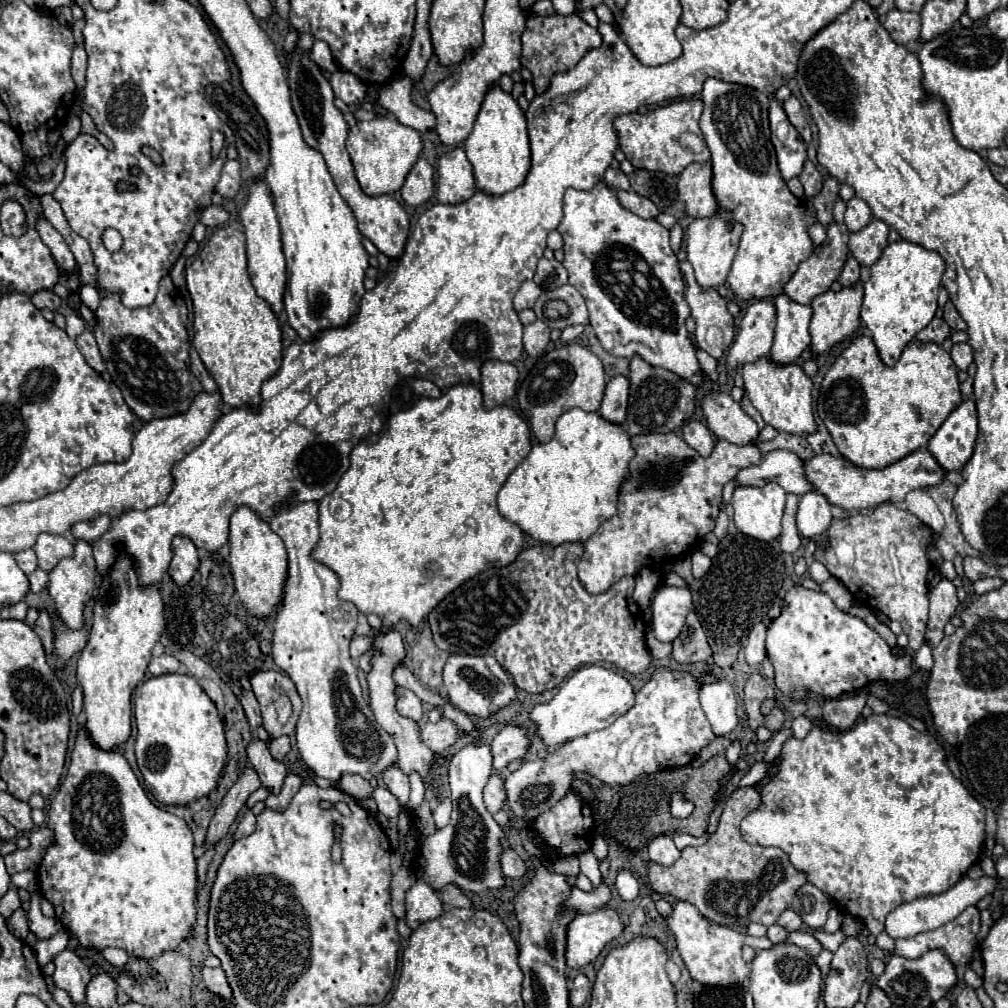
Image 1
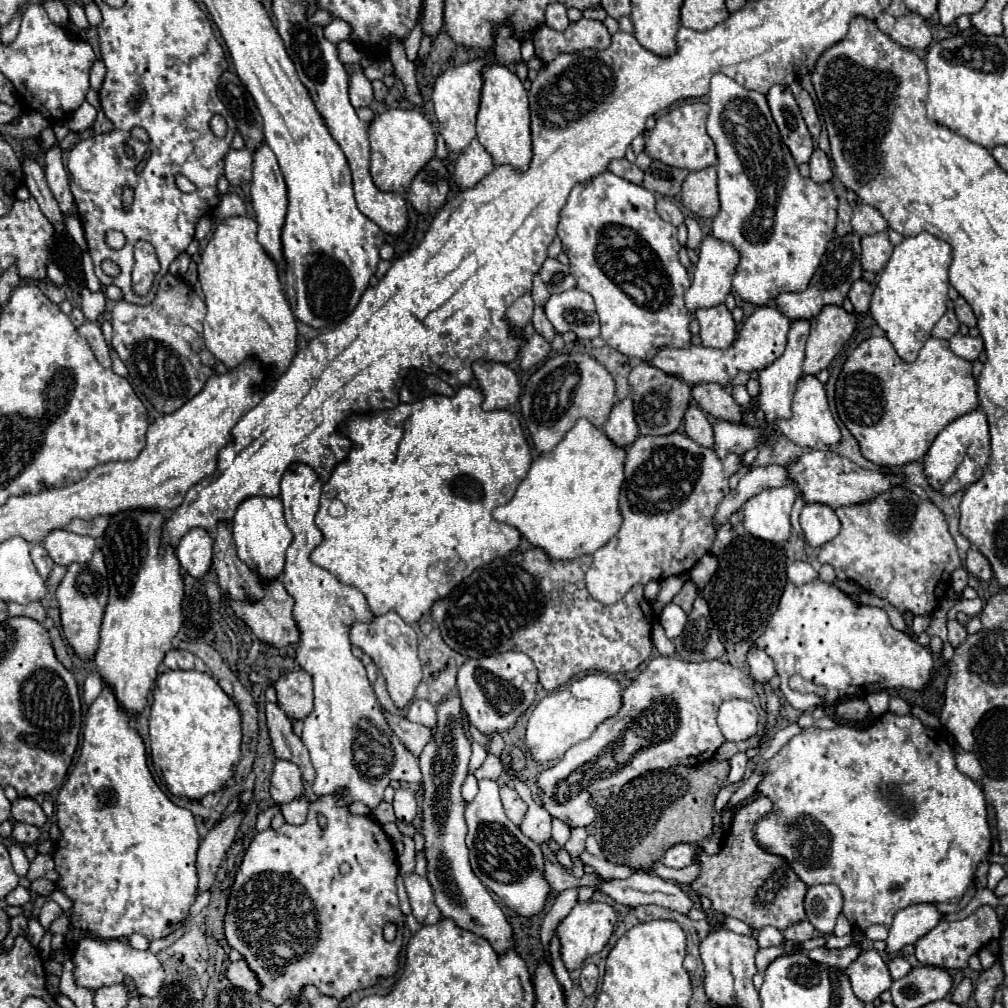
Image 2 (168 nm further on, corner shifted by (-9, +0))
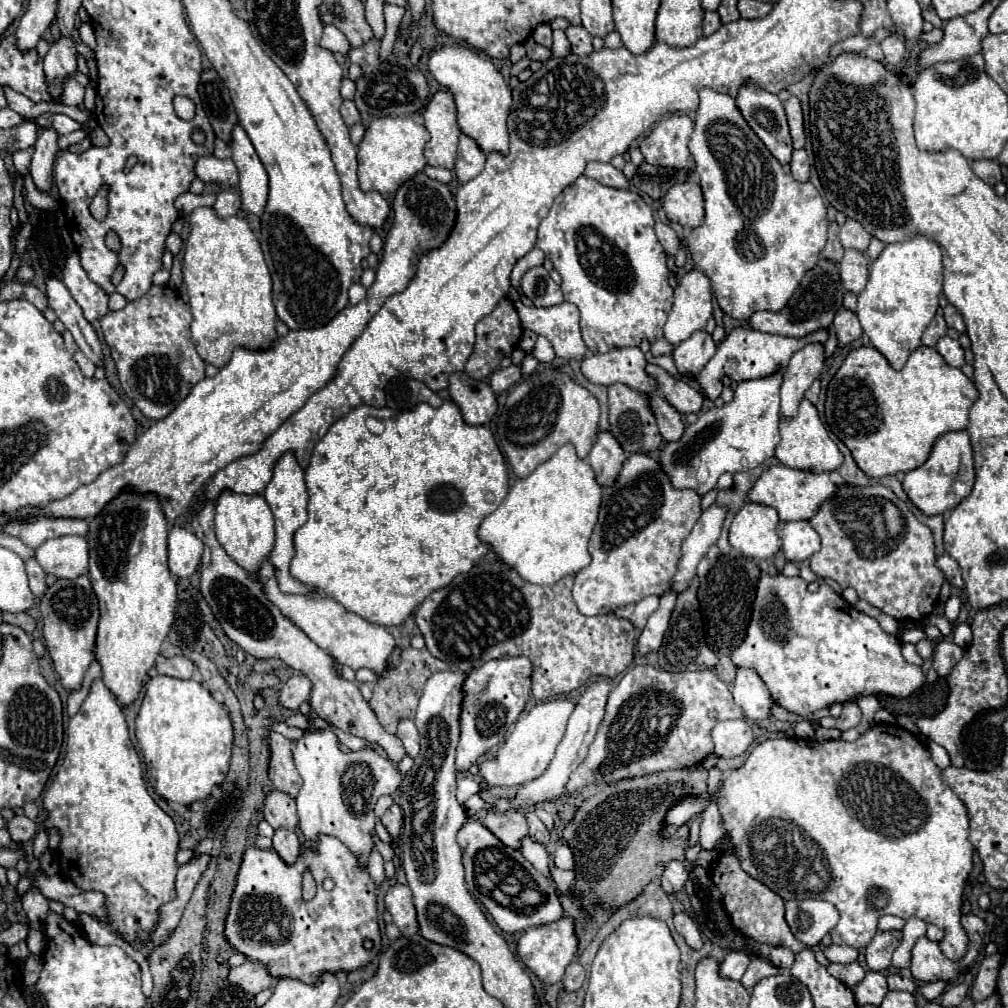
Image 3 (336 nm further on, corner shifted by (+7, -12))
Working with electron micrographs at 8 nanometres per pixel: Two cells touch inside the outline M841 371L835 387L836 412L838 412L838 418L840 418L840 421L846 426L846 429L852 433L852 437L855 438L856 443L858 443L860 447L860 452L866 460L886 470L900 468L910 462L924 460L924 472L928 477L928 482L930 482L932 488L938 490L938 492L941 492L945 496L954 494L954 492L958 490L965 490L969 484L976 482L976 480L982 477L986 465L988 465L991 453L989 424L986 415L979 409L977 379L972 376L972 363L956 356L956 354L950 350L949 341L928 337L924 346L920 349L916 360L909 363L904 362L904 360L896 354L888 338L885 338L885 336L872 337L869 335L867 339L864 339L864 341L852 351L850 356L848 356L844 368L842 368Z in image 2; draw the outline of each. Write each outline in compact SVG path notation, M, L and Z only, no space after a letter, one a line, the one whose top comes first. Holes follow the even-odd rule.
M868 336L867 339L864 339L862 343L855 348L850 356L848 356L844 368L842 368L840 376L838 376L838 382L836 382L835 387L835 397L836 397L836 412L838 412L838 418L843 422L846 429L852 433L852 437L855 438L856 443L860 447L860 452L862 456L872 462L877 464L878 467L882 469L892 469L900 468L901 466L907 465L910 462L921 461L925 459L925 454L928 453L930 445L936 439L936 436L940 434L940 431L948 426L950 422L960 418L963 414L970 412L971 410L979 409L979 400L977 397L977 379L972 376L972 363L964 358L956 356L949 347L949 341L942 340L938 338L928 337L924 343L924 346L920 349L918 357L914 362L904 362L898 354L894 351L894 347L890 343L888 338L883 337L872 337Z
M975 409L963 414L945 426L936 436L928 453L925 454L924 472L932 488L945 496L965 490L984 474L991 453L989 424L982 410Z

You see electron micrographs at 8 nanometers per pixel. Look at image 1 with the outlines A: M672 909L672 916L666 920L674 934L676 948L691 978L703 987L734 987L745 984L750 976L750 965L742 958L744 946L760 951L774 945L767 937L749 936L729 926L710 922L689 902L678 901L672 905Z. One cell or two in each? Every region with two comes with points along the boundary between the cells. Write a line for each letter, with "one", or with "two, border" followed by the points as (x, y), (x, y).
A: one

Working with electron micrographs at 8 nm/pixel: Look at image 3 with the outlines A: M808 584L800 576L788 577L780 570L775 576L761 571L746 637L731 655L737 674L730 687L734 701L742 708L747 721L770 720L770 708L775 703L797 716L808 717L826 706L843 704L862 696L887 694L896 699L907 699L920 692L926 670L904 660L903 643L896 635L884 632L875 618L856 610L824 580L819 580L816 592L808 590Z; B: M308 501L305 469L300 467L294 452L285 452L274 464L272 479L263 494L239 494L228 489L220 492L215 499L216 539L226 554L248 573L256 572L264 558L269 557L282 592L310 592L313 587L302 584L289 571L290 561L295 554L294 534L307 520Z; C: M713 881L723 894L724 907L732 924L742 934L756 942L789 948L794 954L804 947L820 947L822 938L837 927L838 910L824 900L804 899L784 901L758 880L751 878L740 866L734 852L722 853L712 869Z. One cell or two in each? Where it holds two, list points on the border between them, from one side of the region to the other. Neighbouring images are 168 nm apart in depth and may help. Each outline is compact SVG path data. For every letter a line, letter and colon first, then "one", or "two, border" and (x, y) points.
A: two, border (737, 667), (749, 667), (763, 681), (774, 703)
B: two, border (263, 494), (263, 498), (270, 509), (274, 521), (274, 542), (268, 554), (269, 556)
C: two, border (785, 901), (783, 916), (787, 926), (791, 933), (805, 946)

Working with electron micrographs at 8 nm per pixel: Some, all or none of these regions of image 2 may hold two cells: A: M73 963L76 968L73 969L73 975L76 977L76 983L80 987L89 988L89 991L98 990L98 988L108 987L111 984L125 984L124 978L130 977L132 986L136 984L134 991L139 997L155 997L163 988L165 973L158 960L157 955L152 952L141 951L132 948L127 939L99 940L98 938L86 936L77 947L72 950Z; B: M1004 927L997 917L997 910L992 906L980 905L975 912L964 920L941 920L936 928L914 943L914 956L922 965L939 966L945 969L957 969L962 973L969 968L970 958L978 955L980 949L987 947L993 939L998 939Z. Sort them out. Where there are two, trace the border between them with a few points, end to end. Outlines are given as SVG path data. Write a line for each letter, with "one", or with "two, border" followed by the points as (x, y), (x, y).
A: one
B: one

